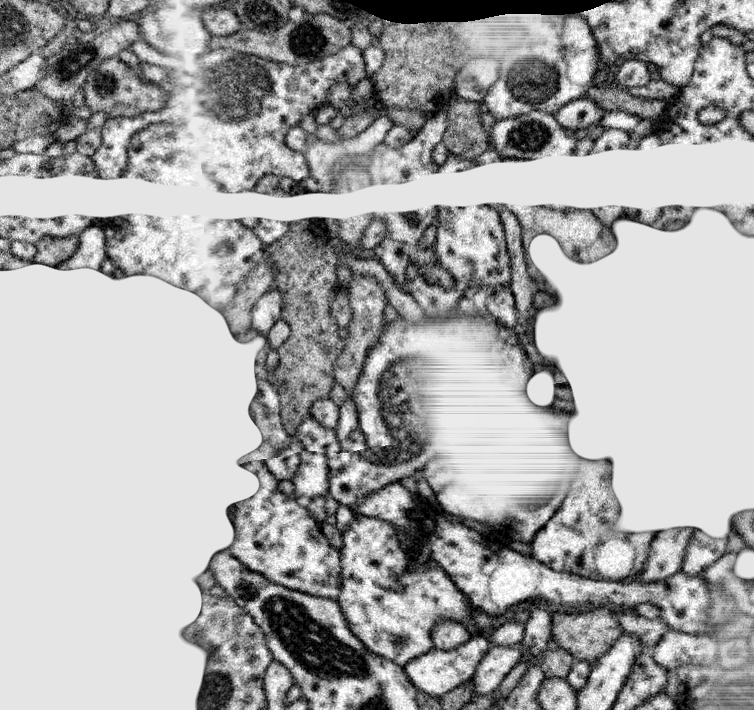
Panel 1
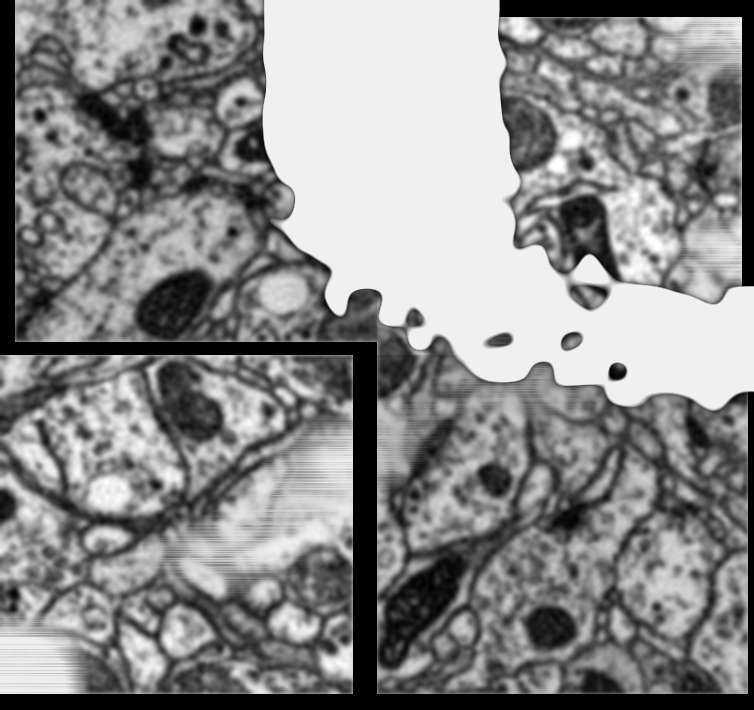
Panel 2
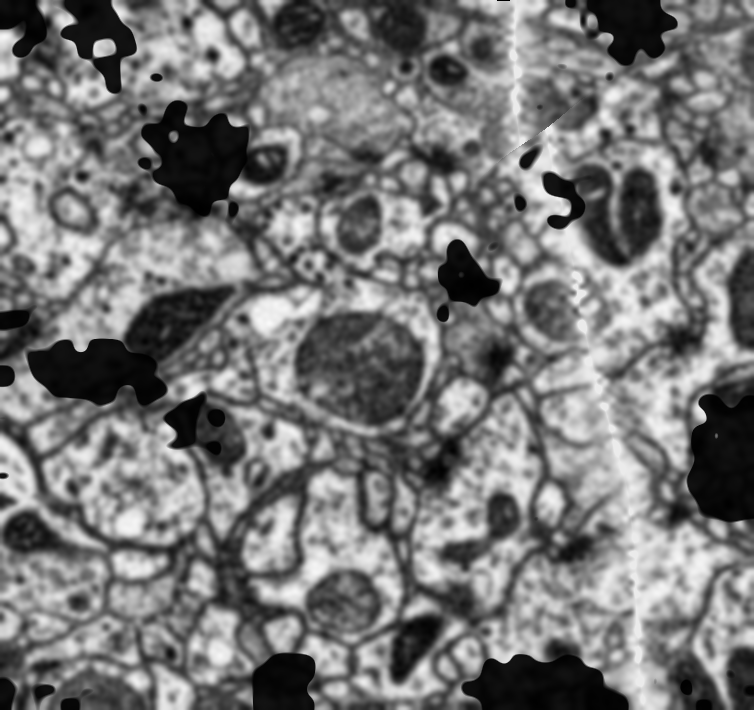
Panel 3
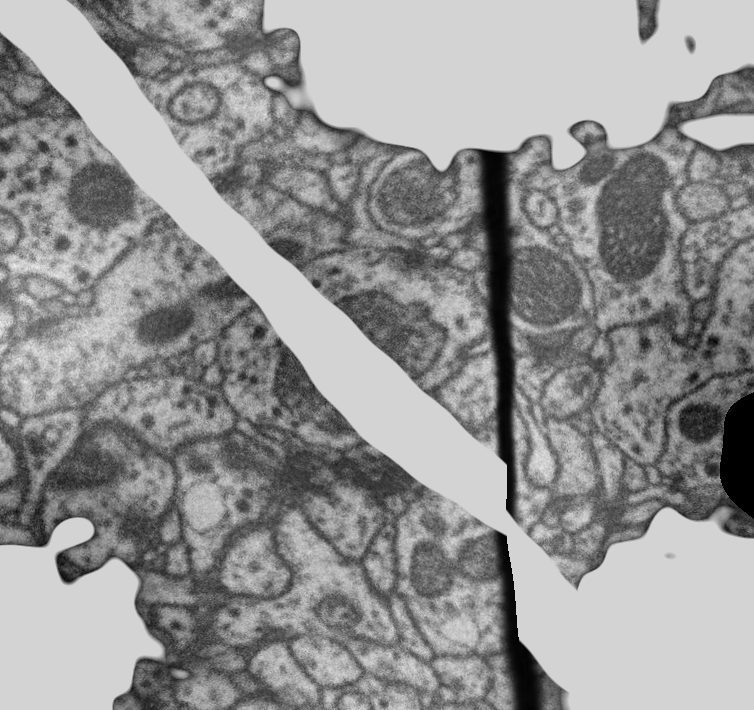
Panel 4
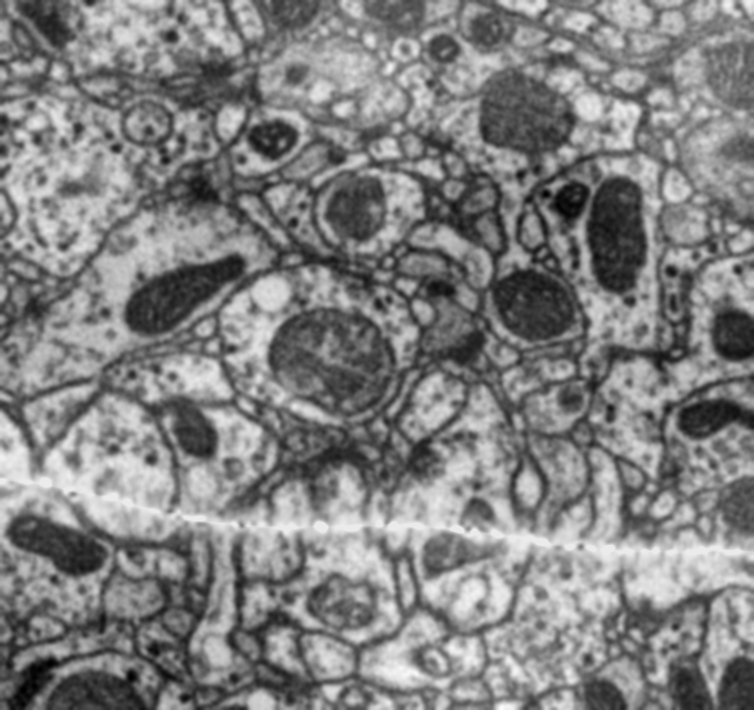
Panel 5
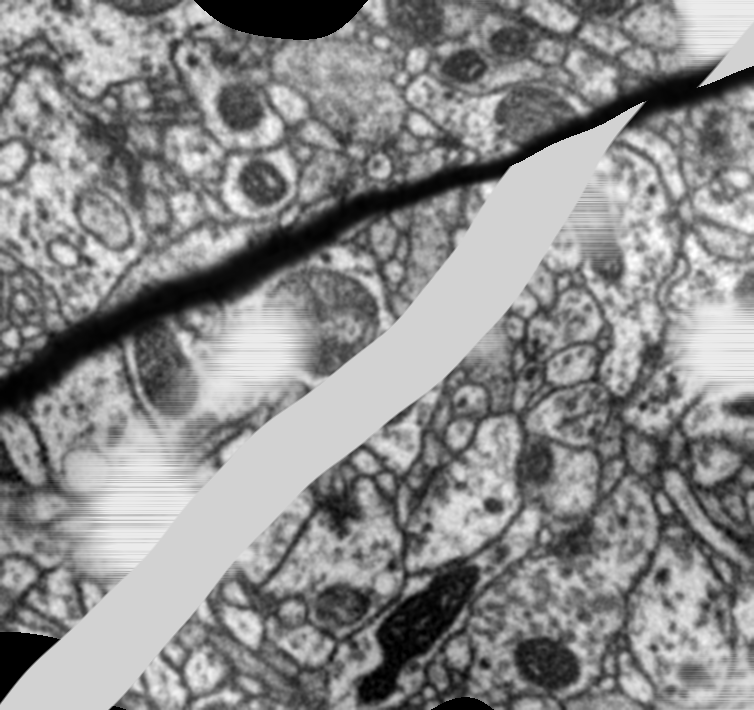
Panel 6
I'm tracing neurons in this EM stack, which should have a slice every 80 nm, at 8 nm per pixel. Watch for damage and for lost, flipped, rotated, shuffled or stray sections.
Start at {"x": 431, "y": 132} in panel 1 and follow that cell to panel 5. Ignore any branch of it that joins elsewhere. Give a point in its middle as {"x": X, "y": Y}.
{"x": 367, "y": 213}

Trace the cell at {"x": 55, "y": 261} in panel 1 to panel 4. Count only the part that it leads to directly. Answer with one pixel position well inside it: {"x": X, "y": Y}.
{"x": 701, "y": 201}

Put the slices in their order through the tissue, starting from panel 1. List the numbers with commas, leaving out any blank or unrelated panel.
1, 6, 2, 3, 5, 4

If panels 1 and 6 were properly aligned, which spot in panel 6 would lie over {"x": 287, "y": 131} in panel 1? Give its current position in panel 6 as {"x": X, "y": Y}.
{"x": 480, "y": 149}

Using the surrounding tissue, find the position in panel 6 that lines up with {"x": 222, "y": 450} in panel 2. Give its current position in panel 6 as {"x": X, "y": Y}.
{"x": 197, "y": 428}

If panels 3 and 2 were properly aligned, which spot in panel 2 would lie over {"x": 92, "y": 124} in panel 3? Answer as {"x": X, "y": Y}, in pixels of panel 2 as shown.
{"x": 101, "y": 99}

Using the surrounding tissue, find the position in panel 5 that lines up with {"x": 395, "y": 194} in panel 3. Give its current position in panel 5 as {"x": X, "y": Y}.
{"x": 393, "y": 173}

